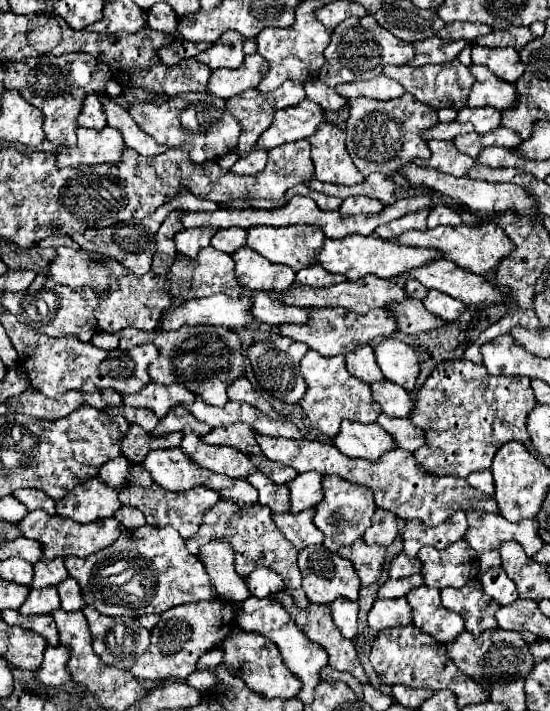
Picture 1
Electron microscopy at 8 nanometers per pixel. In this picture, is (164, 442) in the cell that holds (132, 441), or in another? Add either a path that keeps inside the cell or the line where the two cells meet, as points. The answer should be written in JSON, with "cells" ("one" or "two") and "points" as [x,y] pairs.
{"cells":"one","points":[[147,440]]}

